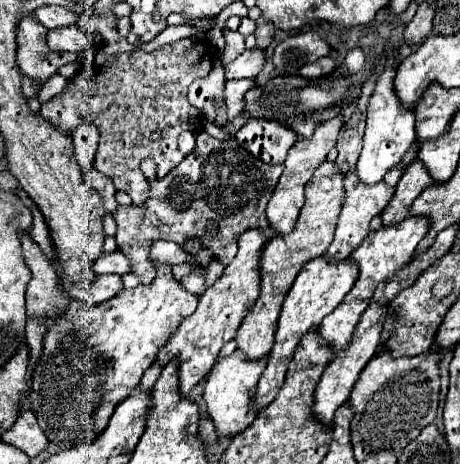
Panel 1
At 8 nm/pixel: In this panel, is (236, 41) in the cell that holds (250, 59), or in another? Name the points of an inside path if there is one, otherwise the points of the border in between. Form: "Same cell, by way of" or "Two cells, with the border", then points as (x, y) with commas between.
Two cells, with the border (223, 65), (231, 64), (231, 62), (233, 62), (233, 60), (236, 60), (246, 49)

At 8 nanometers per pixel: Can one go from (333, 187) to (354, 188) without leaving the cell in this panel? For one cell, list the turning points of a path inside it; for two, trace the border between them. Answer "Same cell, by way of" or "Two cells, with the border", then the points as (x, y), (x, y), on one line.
Two cells, with the border (325, 255), (331, 242), (334, 240), (338, 219), (344, 204), (344, 175)

